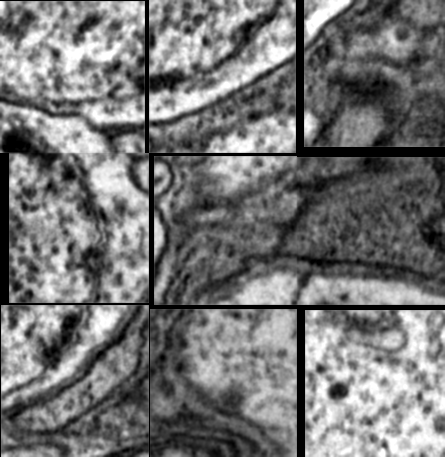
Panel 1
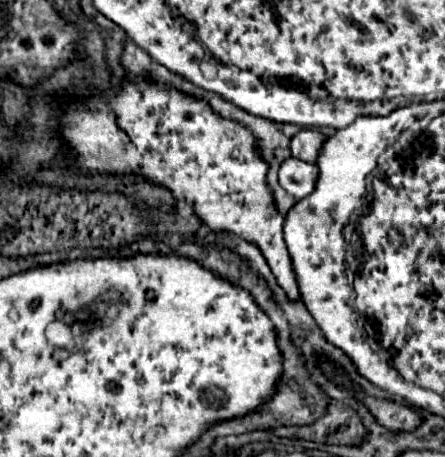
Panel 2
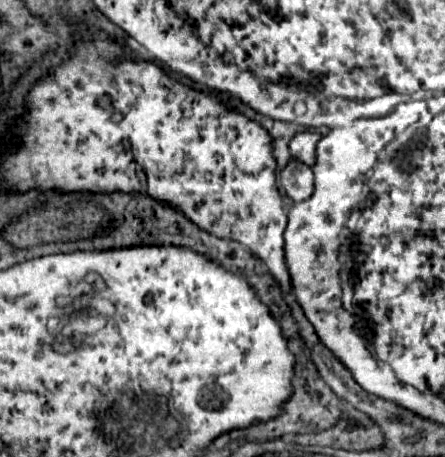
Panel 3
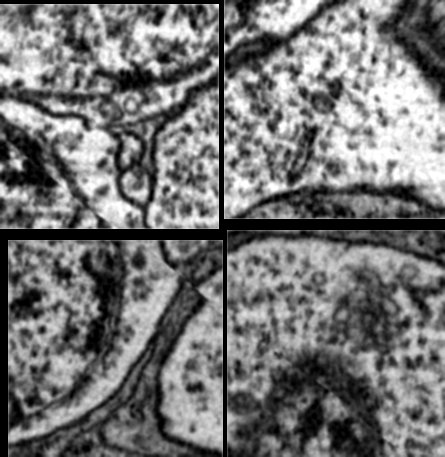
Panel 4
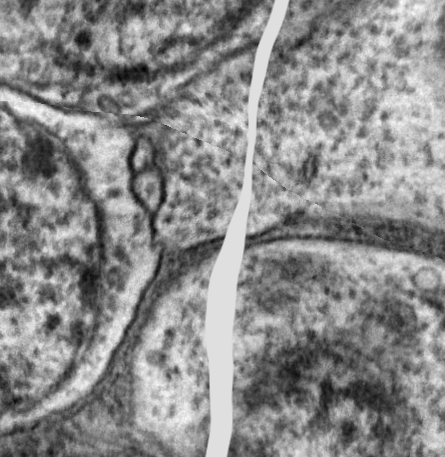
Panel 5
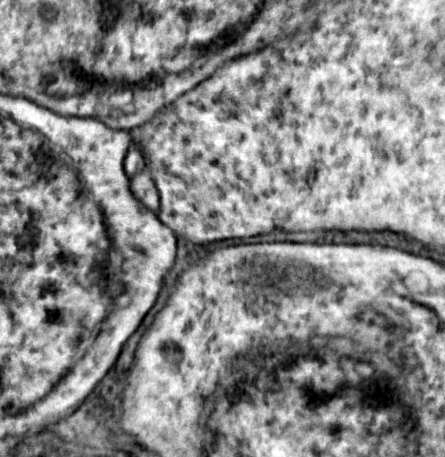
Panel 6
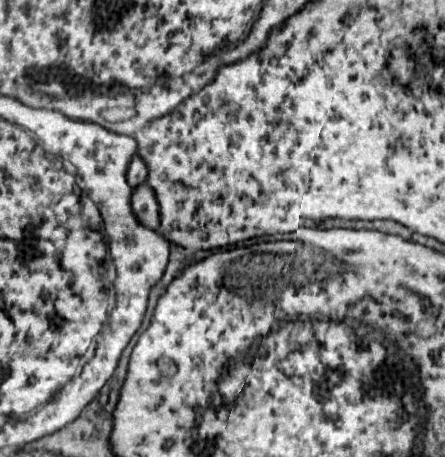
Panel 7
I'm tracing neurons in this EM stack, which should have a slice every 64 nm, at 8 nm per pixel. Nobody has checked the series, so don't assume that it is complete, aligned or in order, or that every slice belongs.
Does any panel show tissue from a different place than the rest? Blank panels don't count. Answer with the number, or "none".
none

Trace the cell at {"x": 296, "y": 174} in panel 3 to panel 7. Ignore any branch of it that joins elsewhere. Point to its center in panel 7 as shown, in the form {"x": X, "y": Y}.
{"x": 144, "y": 204}

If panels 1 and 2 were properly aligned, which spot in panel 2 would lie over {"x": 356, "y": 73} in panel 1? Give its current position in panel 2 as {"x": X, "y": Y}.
{"x": 94, "y": 79}

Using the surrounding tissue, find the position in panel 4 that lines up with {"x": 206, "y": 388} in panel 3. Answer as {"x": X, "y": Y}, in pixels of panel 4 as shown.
{"x": 249, "y": 394}

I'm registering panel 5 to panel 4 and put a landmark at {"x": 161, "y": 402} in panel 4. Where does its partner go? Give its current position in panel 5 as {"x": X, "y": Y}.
{"x": 141, "y": 388}

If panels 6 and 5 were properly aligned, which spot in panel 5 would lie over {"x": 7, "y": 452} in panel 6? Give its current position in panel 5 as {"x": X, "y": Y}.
{"x": 16, "y": 448}

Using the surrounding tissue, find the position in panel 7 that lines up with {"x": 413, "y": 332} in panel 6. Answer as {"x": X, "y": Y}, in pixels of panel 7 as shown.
{"x": 408, "y": 320}

